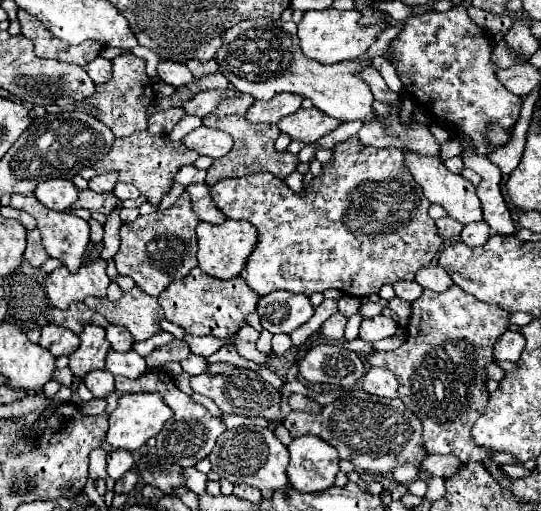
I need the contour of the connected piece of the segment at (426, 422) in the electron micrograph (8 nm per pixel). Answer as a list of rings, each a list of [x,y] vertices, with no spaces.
[[[455,283],[443,293],[431,293],[425,289],[419,299],[411,303],[411,319],[407,323],[407,339],[395,351],[375,351],[367,357],[369,365],[389,369],[399,381],[399,399],[411,409],[423,423],[423,441],[429,453],[453,453],[461,463],[493,463],[491,449],[475,445],[471,437],[471,425],[483,415],[489,399],[487,391],[487,365],[493,363],[493,345],[509,329],[509,313],[497,305],[487,305],[465,293]]]

